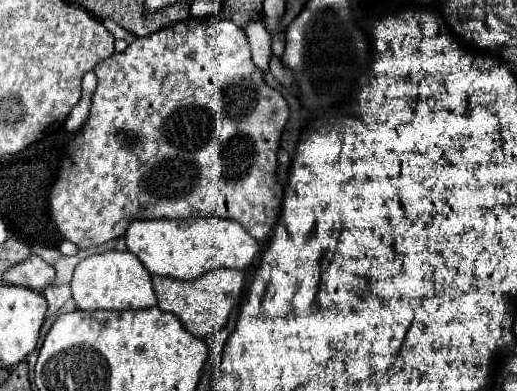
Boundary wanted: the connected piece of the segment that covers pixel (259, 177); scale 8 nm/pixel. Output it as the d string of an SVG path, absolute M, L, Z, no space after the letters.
M220 16L188 18L168 28L162 28L150 36L136 38L134 42L128 44L128 48L122 54L112 54L110 58L96 64L94 72L98 76L98 86L92 96L90 116L84 122L84 126L68 140L62 154L62 166L60 166L58 178L48 194L50 218L66 240L74 242L78 248L88 248L88 246L98 246L112 238L124 236L128 224L134 222L136 218L188 218L188 216L232 218L240 222L244 230L256 240L260 242L266 240L268 232L272 232L278 220L278 210L280 210L278 206L282 202L282 186L276 182L276 166L278 166L276 154L278 154L282 128L288 120L288 104L278 90L266 84L262 70L254 66L248 38L242 32L242 28L236 28L232 20L226 20Z

